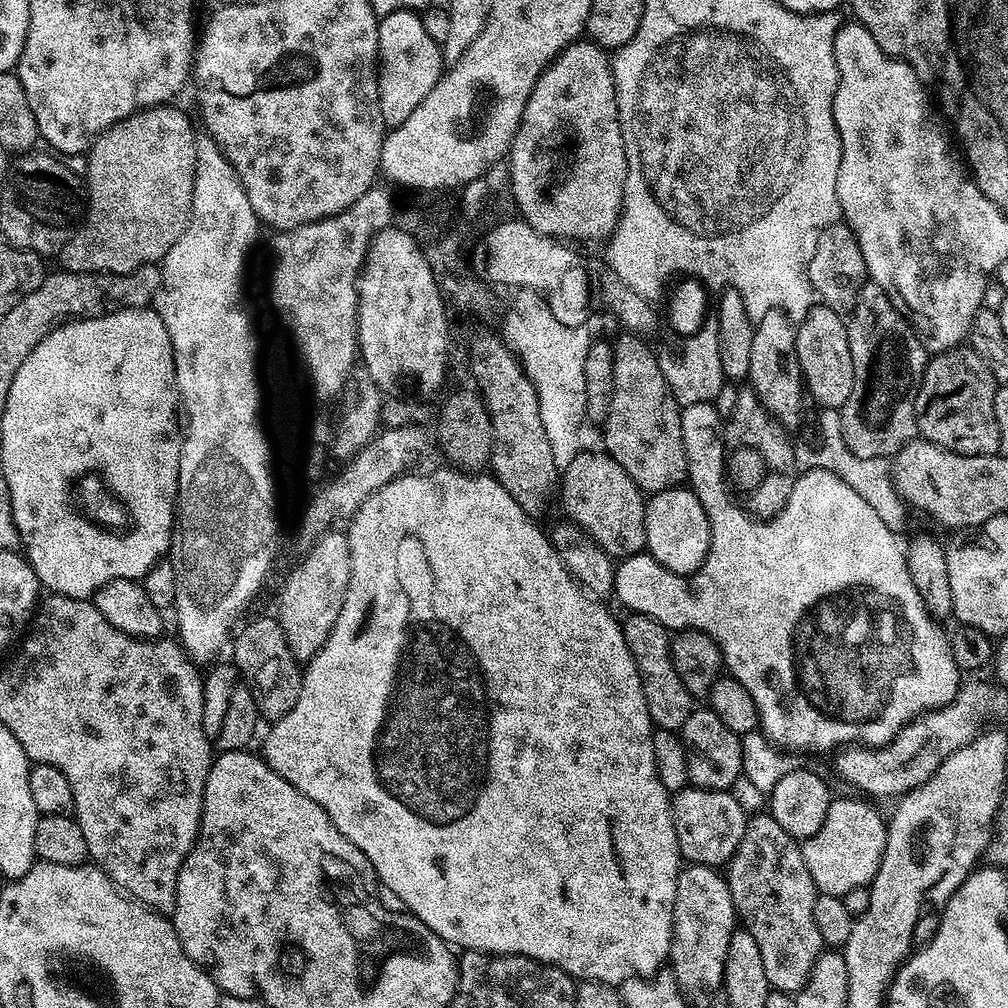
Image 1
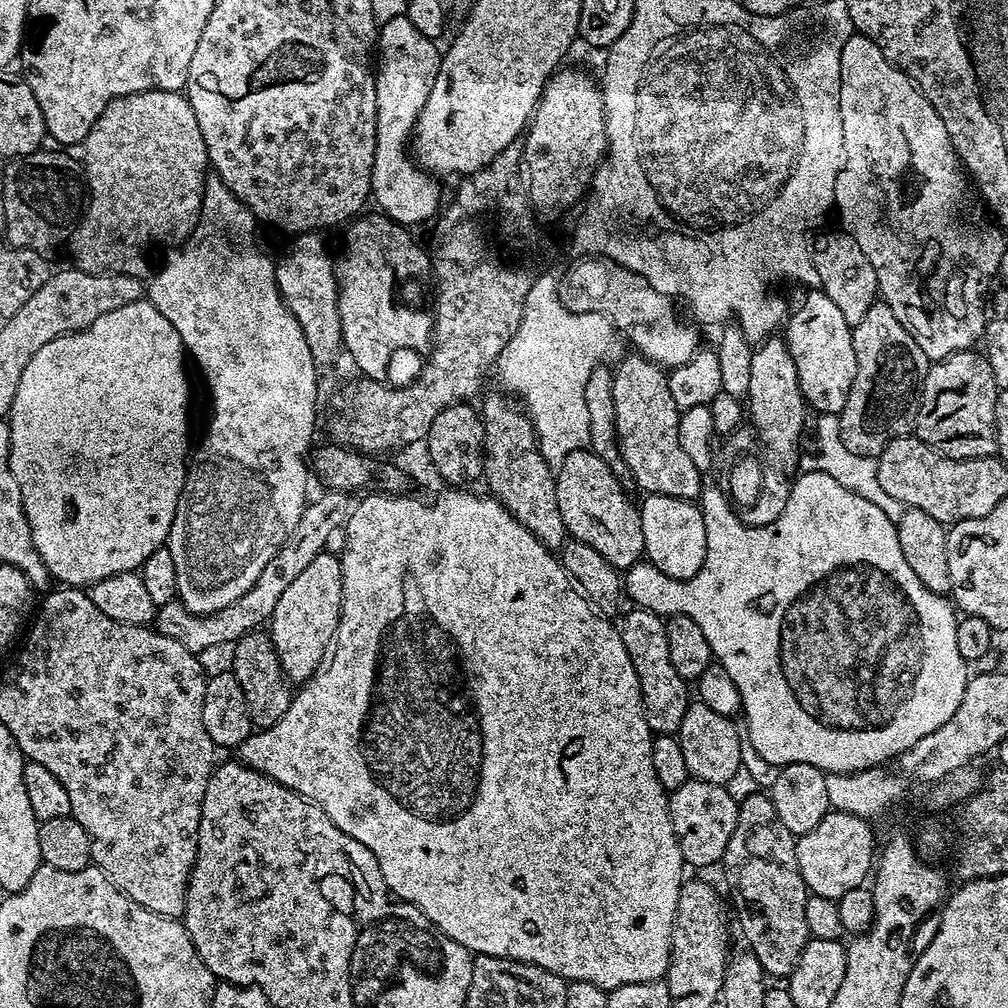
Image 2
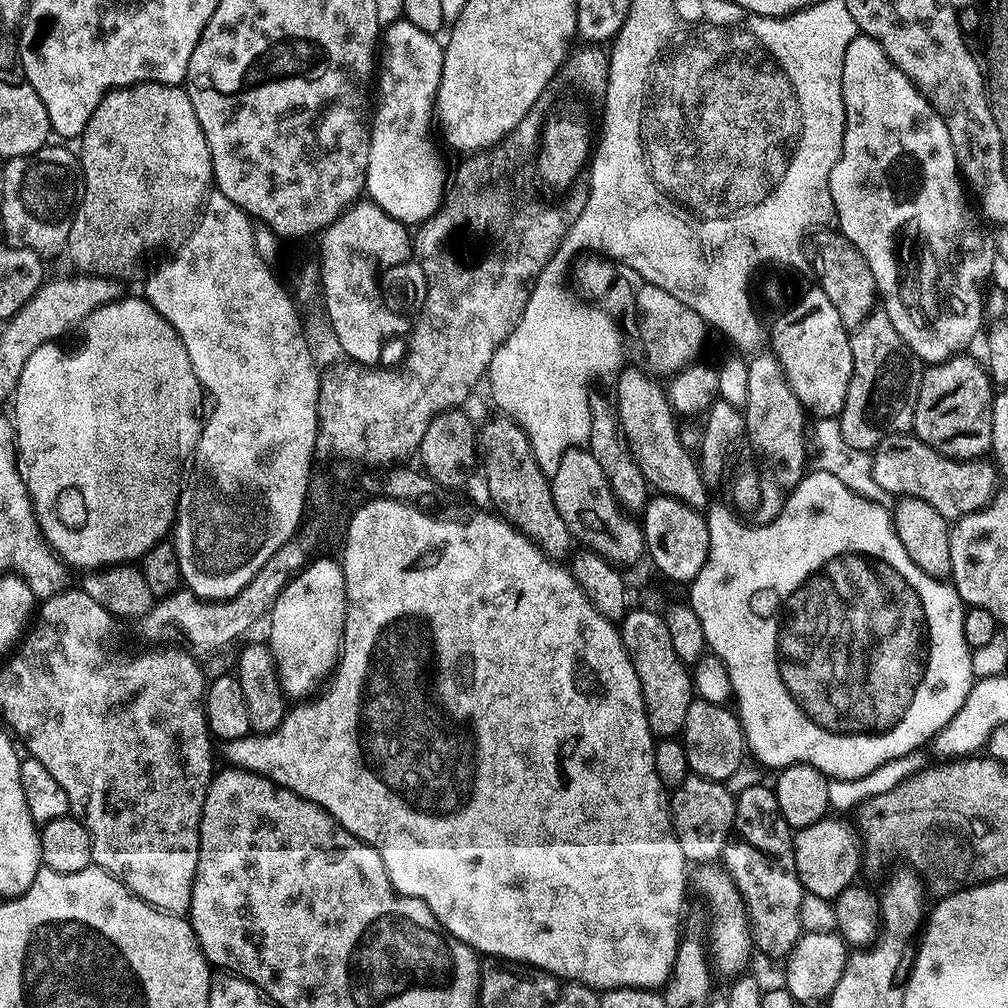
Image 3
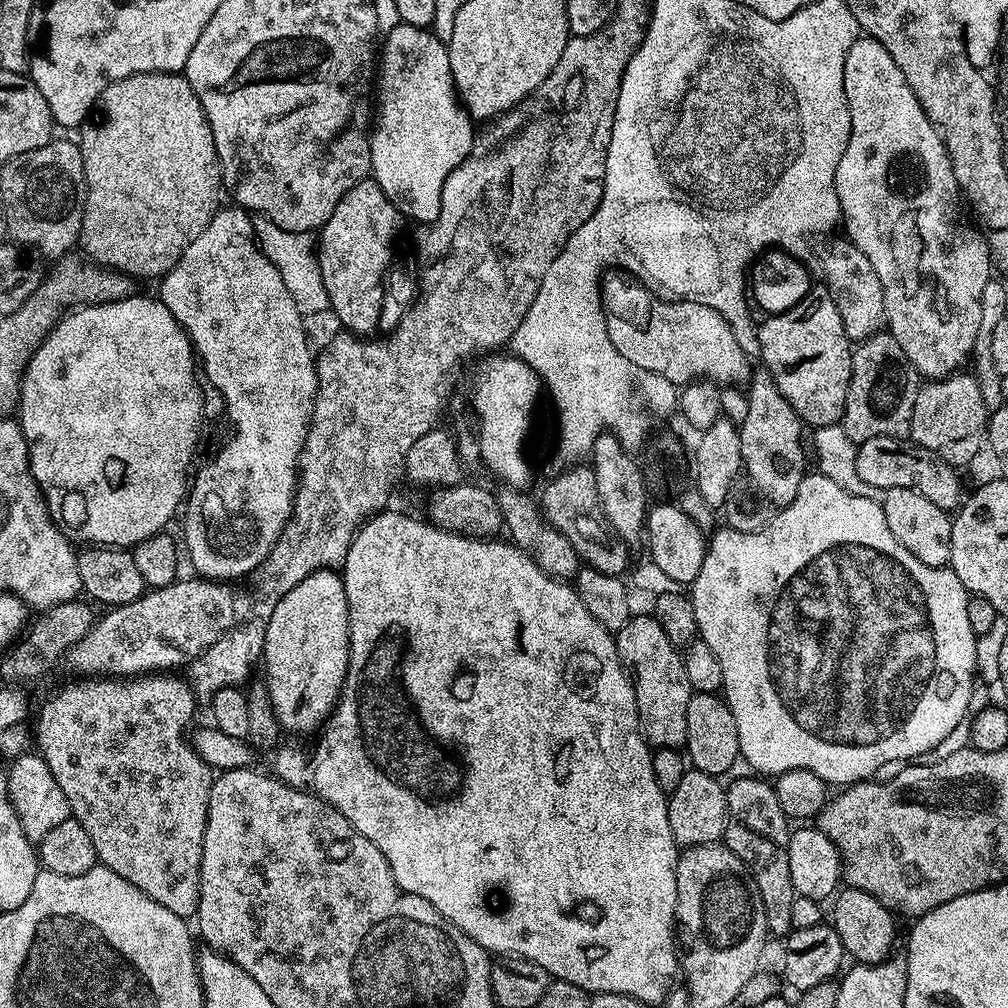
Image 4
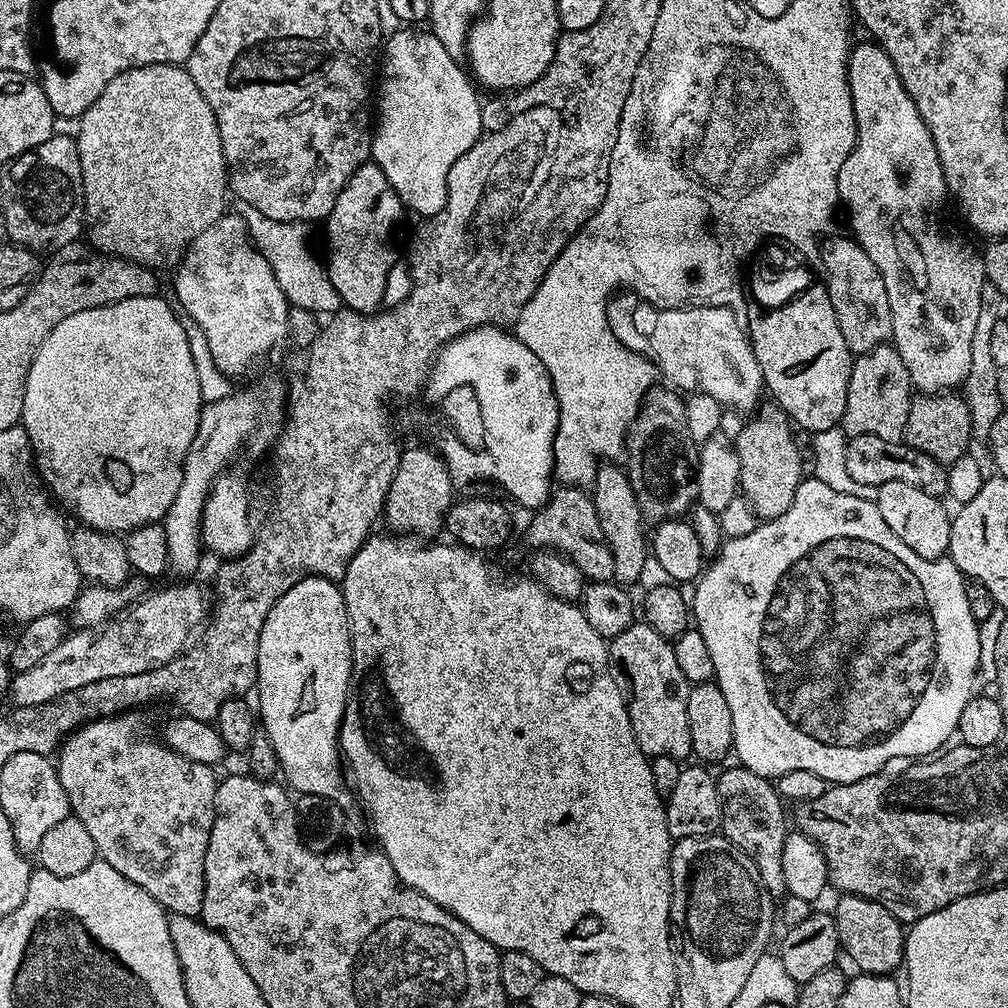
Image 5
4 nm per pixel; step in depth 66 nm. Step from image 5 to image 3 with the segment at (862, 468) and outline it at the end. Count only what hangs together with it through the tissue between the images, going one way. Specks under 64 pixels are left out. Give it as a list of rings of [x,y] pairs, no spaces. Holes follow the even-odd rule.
[[[905,434],[902,436],[887,436],[882,442],[878,442],[875,448],[870,452],[872,458],[872,474],[879,486],[892,495],[893,498],[903,498],[913,496],[938,510],[942,518],[949,522],[955,522],[966,514],[977,512],[978,509],[984,508],[988,501],[992,499],[997,491],[998,472],[991,463],[983,464],[983,459],[974,460],[952,460],[949,456],[942,456],[935,452],[930,446],[923,444],[921,440],[916,439],[915,435]]]

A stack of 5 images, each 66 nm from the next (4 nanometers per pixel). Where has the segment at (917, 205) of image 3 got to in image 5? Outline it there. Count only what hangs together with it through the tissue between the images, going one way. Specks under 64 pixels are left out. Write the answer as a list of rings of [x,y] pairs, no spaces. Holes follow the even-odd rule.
[[[875,42],[867,43],[860,44],[857,48],[855,45],[851,49],[848,58],[848,85],[852,95],[854,114],[856,115],[856,145],[850,150],[846,162],[842,162],[842,170],[838,170],[838,194],[840,195],[843,207],[848,207],[848,216],[852,219],[853,233],[851,232],[851,235],[856,243],[862,246],[862,250],[866,250],[866,254],[870,254],[874,266],[878,266],[878,270],[882,274],[882,282],[886,286],[886,294],[890,302],[890,314],[892,315],[892,334],[890,340],[898,350],[906,370],[910,370],[913,389],[919,390],[924,394],[944,394],[949,390],[959,389],[967,375],[970,374],[974,326],[977,325],[980,299],[982,298],[983,286],[986,283],[984,278],[984,262],[977,253],[975,256],[966,245],[959,244],[958,241],[944,236],[943,230],[940,229],[940,220],[936,215],[939,214],[940,207],[944,204],[944,196],[946,200],[946,197],[949,195],[949,190],[946,186],[946,178],[940,165],[940,159],[938,158],[938,150],[934,146],[932,135],[926,126],[926,122],[922,122],[922,118],[914,106],[910,94],[906,94],[906,90],[896,73],[894,62],[890,62],[890,58],[879,44]]]

